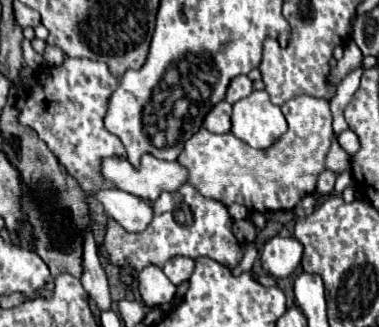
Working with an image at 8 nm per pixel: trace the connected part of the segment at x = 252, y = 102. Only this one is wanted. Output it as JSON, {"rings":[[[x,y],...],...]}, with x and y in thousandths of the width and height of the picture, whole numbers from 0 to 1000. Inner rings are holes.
{"rings":[[[665,278],[617,315],[612,407],[670,456],[702,456],[755,407],[760,376],[702,278]]]}

